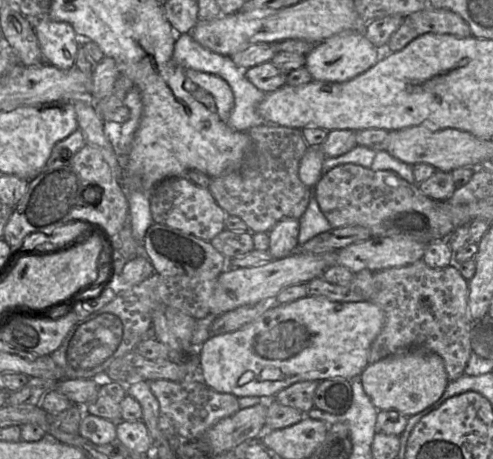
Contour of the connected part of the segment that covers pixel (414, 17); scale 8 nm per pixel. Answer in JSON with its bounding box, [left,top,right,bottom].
[384,9,472,53]

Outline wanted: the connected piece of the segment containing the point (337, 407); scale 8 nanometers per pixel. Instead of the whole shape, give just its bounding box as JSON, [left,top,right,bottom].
[314,377,352,414]

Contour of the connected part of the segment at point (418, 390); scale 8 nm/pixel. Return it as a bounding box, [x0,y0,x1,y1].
[360,348,450,417]

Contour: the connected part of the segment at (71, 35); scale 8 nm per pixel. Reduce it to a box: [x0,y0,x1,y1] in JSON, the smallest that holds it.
[33,17,80,70]

